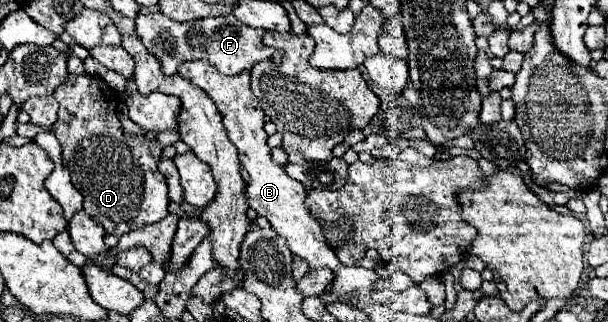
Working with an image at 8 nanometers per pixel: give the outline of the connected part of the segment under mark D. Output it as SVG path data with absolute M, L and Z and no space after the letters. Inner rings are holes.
M68 74L66 82L56 90L54 98L58 100L58 118L54 122L54 136L62 144L62 160L68 166L72 184L84 196L84 212L100 224L106 234L122 236L130 230L136 230L146 224L154 224L168 214L168 186L164 176L158 172L158 160L162 146L156 140L144 136L128 134L116 118L116 92L98 76Z

